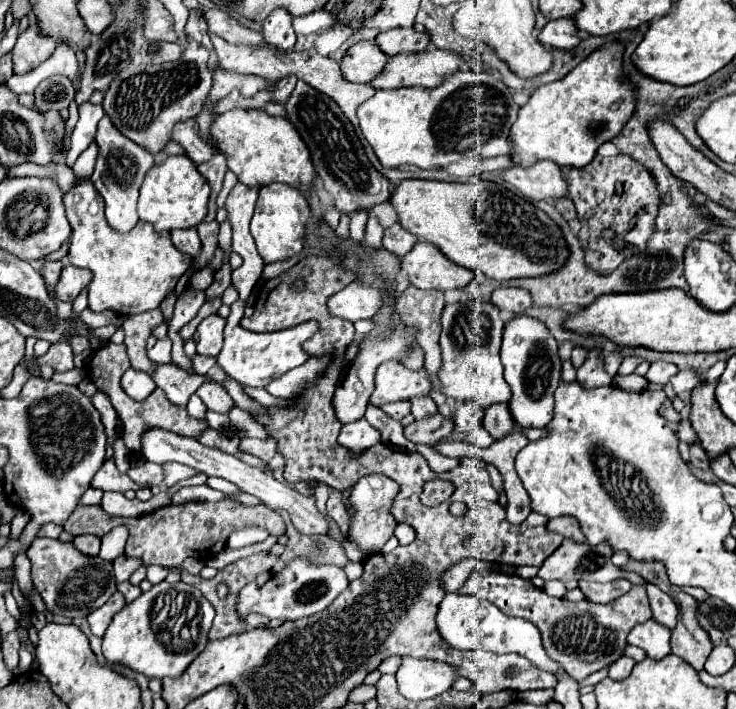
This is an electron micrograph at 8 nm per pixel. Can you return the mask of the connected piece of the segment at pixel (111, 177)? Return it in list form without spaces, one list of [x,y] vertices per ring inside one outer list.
[[[105,115],[99,125],[97,125],[97,135],[95,135],[95,143],[99,147],[99,157],[97,157],[97,165],[95,171],[91,175],[91,183],[95,185],[95,189],[99,191],[99,195],[105,201],[105,217],[107,223],[111,225],[111,229],[119,231],[119,233],[127,233],[135,227],[135,223],[139,221],[137,217],[137,197],[139,197],[139,187],[143,183],[145,173],[153,167],[153,155],[149,151],[145,151],[143,147],[139,149],[139,145],[135,145],[133,141],[129,141],[127,137],[123,137],[113,123],[109,121],[109,117]]]

